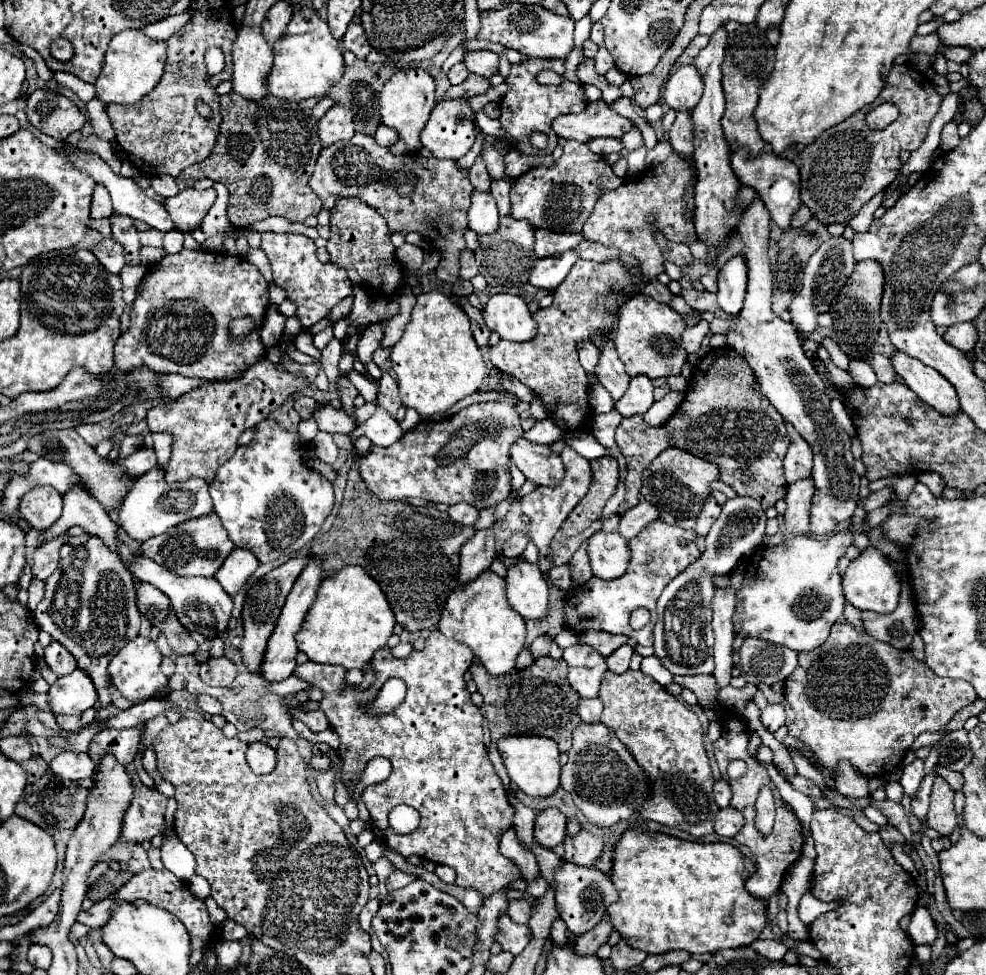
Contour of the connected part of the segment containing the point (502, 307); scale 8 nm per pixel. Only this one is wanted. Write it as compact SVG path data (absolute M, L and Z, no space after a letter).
M495 294L483 310L485 324L509 342L527 342L537 336L537 324L527 302L513 294Z

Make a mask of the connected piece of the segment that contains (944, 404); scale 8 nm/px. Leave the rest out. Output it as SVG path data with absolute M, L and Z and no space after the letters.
M895 350L891 356L891 364L895 372L905 380L905 384L929 406L935 410L941 410L943 414L955 414L959 412L957 394L953 392L953 386L943 380L943 376L921 364L917 358L911 358L909 354Z

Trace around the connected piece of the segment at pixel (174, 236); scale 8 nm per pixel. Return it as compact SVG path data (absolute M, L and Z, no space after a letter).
M167 232L163 236L163 250L167 254L177 254L183 248L183 234L181 232Z

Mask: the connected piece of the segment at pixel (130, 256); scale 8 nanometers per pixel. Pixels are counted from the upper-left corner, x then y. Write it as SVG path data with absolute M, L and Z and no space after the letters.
M111 214L111 232L113 238L117 242L123 244L125 248L125 260L131 266L137 266L141 262L139 258L139 250L141 250L141 242L139 242L139 232L133 226L133 220L129 216L121 216L121 214Z

